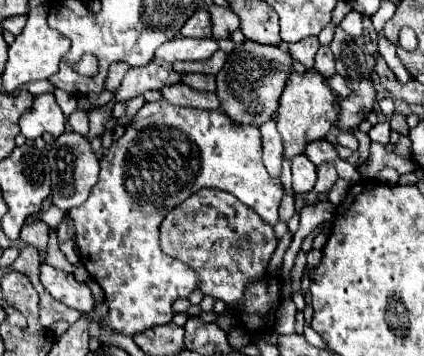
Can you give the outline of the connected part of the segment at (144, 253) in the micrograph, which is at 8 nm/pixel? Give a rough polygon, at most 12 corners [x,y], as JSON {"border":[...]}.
{"border":[[143,104],[69,214],[133,336],[197,276],[159,224],[201,188],[269,224],[283,186],[223,110]]}

